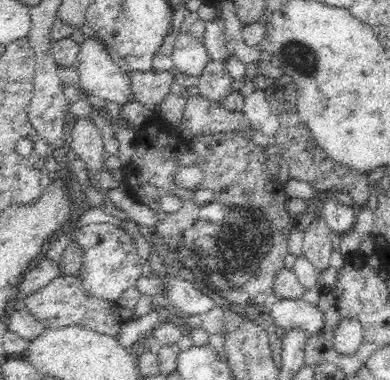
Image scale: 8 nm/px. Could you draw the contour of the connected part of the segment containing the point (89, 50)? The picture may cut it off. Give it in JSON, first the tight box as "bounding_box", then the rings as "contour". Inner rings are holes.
{"bounding_box":[75,37,132,104],"contour":[[[87,37],[84,43],[80,45],[80,53],[78,53],[75,64],[76,70],[78,70],[79,89],[84,96],[95,95],[106,102],[114,101],[114,103],[125,104],[132,94],[131,78],[128,78],[120,66],[110,58],[106,44],[100,37],[91,39]]]}

